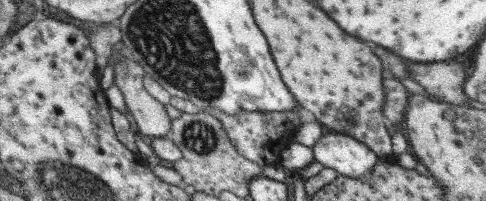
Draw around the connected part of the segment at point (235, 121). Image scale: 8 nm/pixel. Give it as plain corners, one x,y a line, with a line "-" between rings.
298,105
286,112
238,111
235,115
229,115
212,107
205,112
221,122
225,134
232,140
233,146
236,146
238,154
261,167
279,161
279,152
287,147
295,131
303,124

